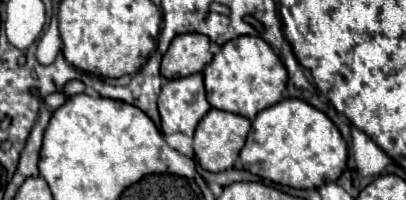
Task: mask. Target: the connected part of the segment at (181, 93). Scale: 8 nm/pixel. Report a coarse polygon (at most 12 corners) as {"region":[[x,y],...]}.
{"region":[[202,74],[168,80],[157,106],[164,134],[192,136],[210,110]]}

